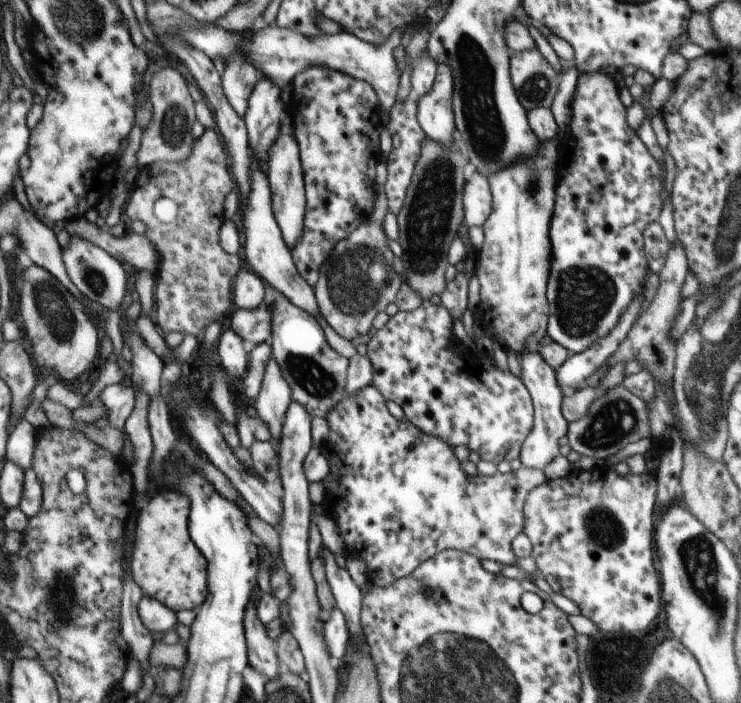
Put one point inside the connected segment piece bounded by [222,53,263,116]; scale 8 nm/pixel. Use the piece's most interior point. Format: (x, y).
(239, 76)

